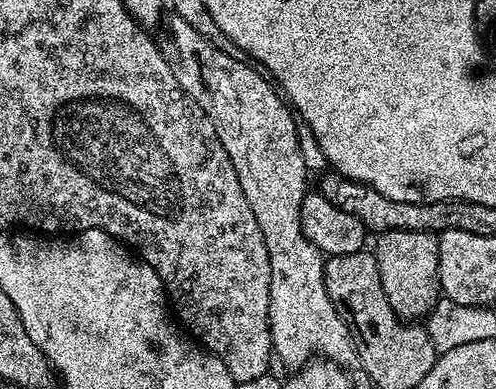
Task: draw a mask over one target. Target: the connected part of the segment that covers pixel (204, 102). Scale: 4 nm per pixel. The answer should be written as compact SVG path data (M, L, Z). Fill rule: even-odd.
M173 16L170 21L169 40L173 43L171 63L175 78L179 86L183 86L186 94L195 98L195 102L199 102L203 114L211 118L211 126L215 126L215 134L219 134L219 142L223 142L223 150L227 150L231 166L235 166L235 174L239 174L239 186L243 186L243 198L247 198L247 206L251 206L251 214L255 214L259 230L263 234L263 242L267 246L269 329L274 357L278 361L281 359L289 370L303 367L313 357L331 360L346 370L356 369L359 364L357 341L354 340L352 332L335 310L327 294L326 257L309 241L307 234L303 234L301 207L305 193L311 188L309 184L311 173L305 167L303 154L299 150L298 117L283 99L282 93L252 63L223 54L223 50L211 46L211 42L207 42L207 38L203 38L187 22L183 22L183 18Z

